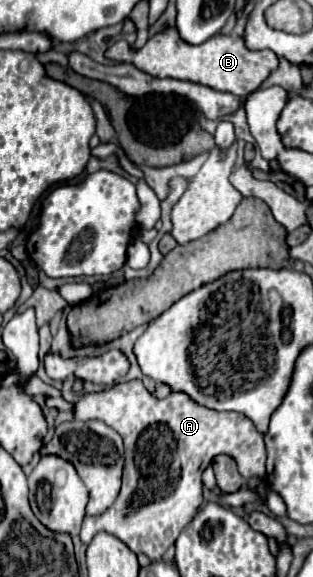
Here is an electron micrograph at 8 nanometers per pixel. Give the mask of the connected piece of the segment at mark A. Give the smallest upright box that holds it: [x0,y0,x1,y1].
[75,380,265,560]

